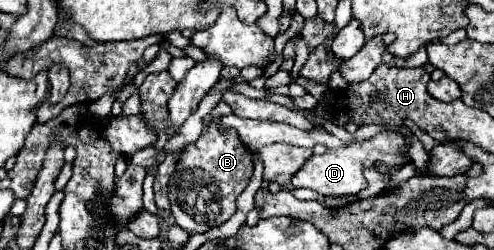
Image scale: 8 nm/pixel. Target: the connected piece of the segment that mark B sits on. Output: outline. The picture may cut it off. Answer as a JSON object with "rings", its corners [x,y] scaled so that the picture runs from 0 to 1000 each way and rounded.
{"rings":[[[441,476],[429,484],[421,516],[405,540],[405,556],[372,596],[352,700],[340,732],[344,788],[344,852],[356,876],[356,900],[377,932],[417,932],[429,908],[445,908],[462,884],[478,844],[478,796],[506,732],[514,692],[510,604],[490,580],[478,524],[445,532]]]}

